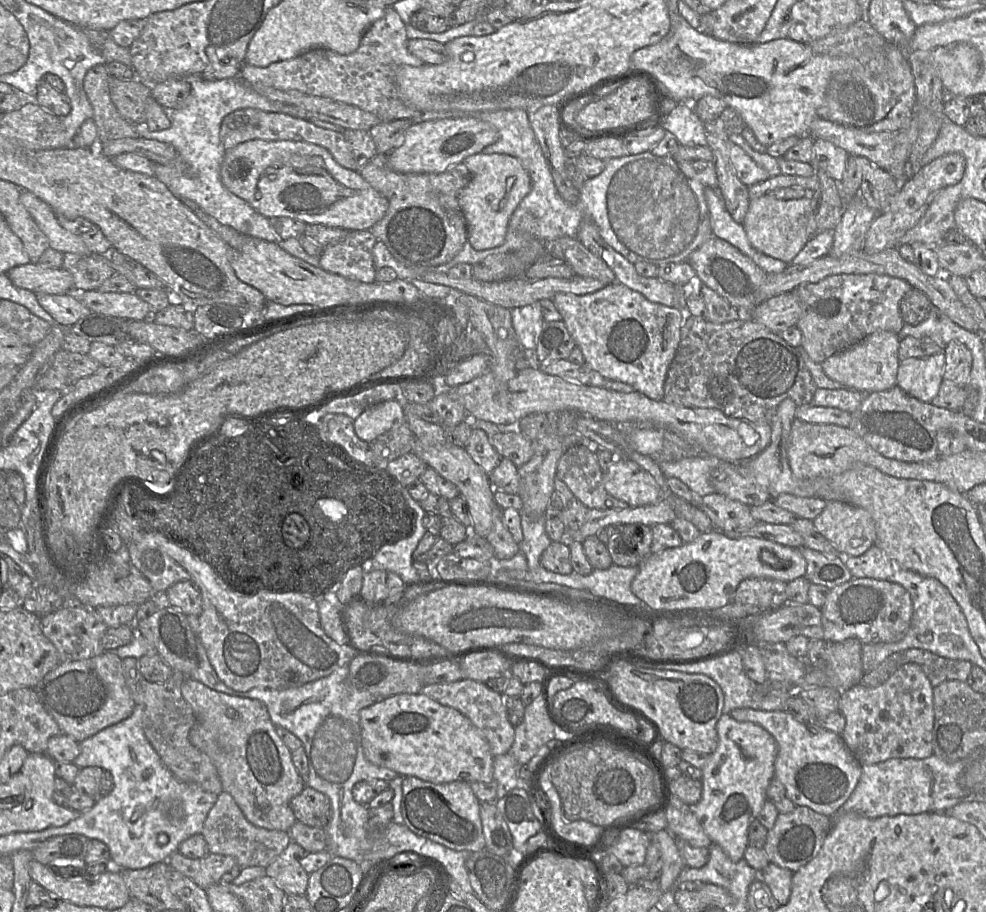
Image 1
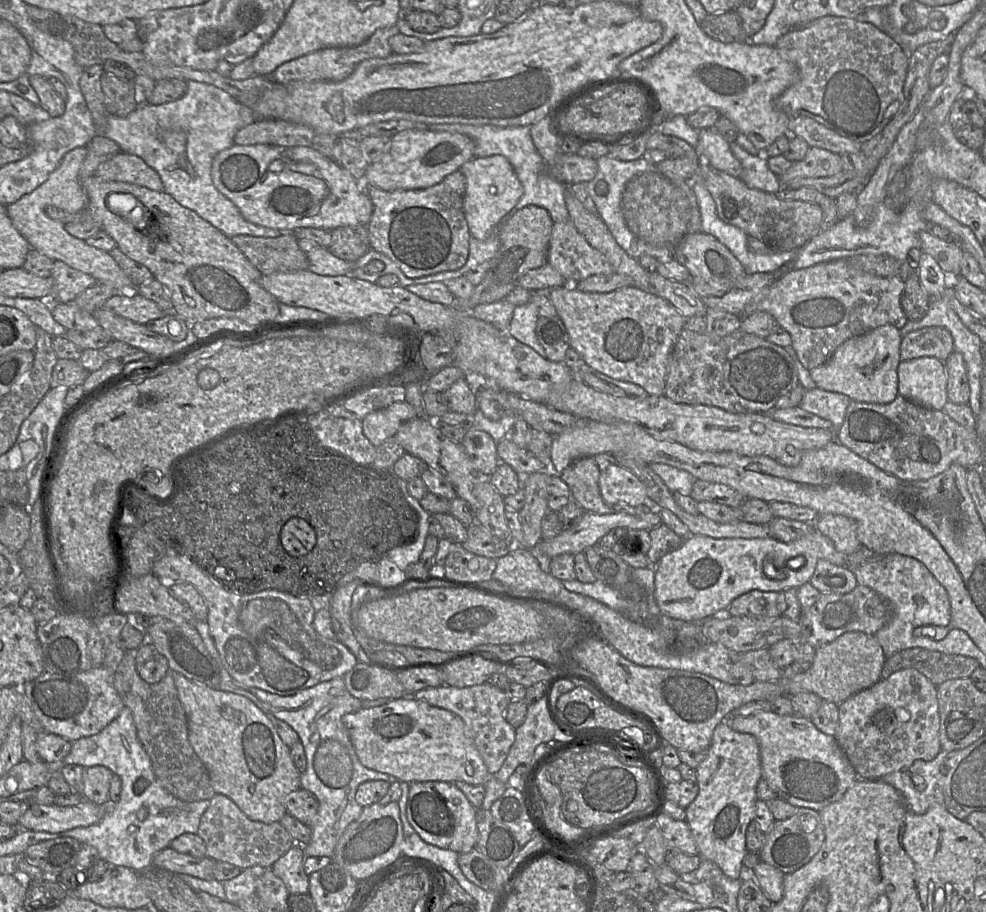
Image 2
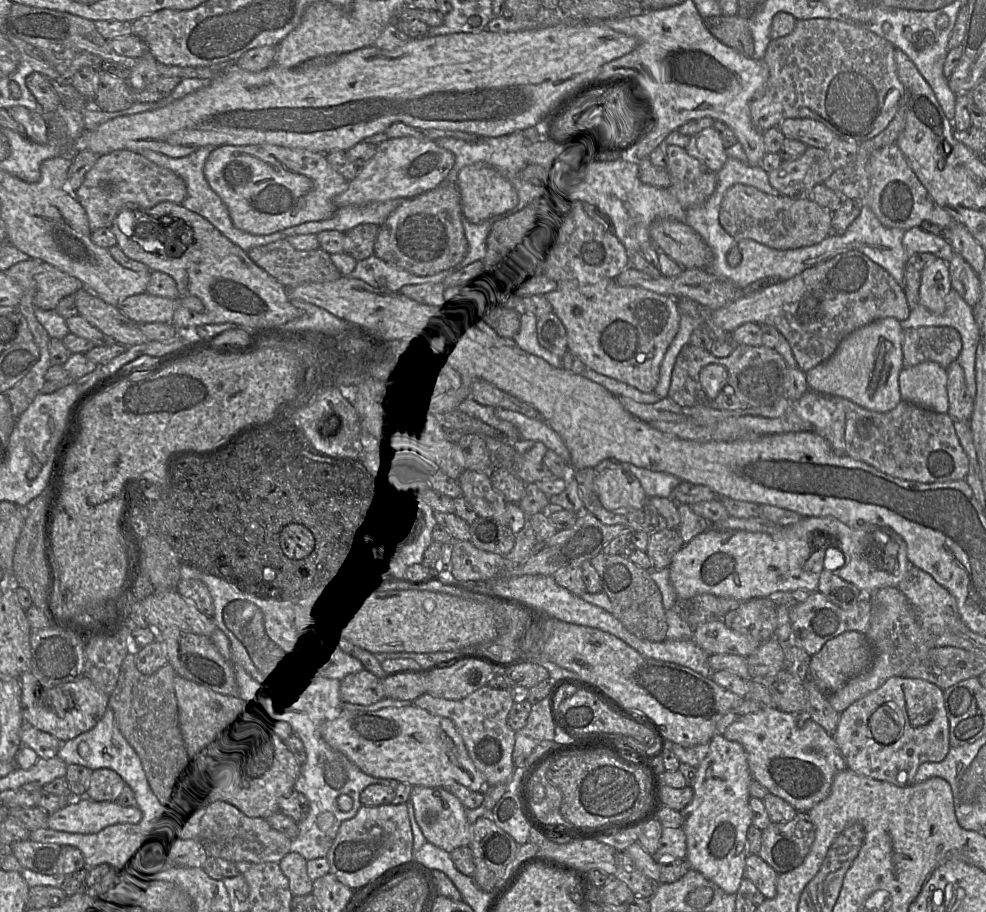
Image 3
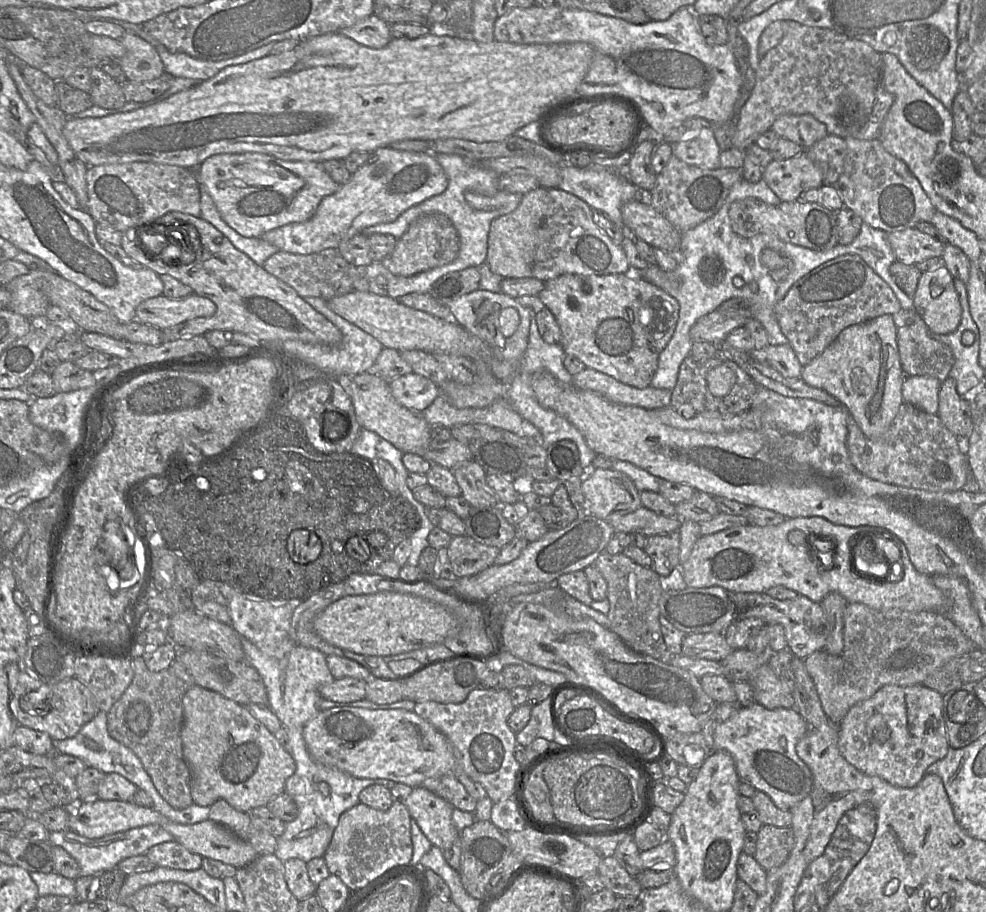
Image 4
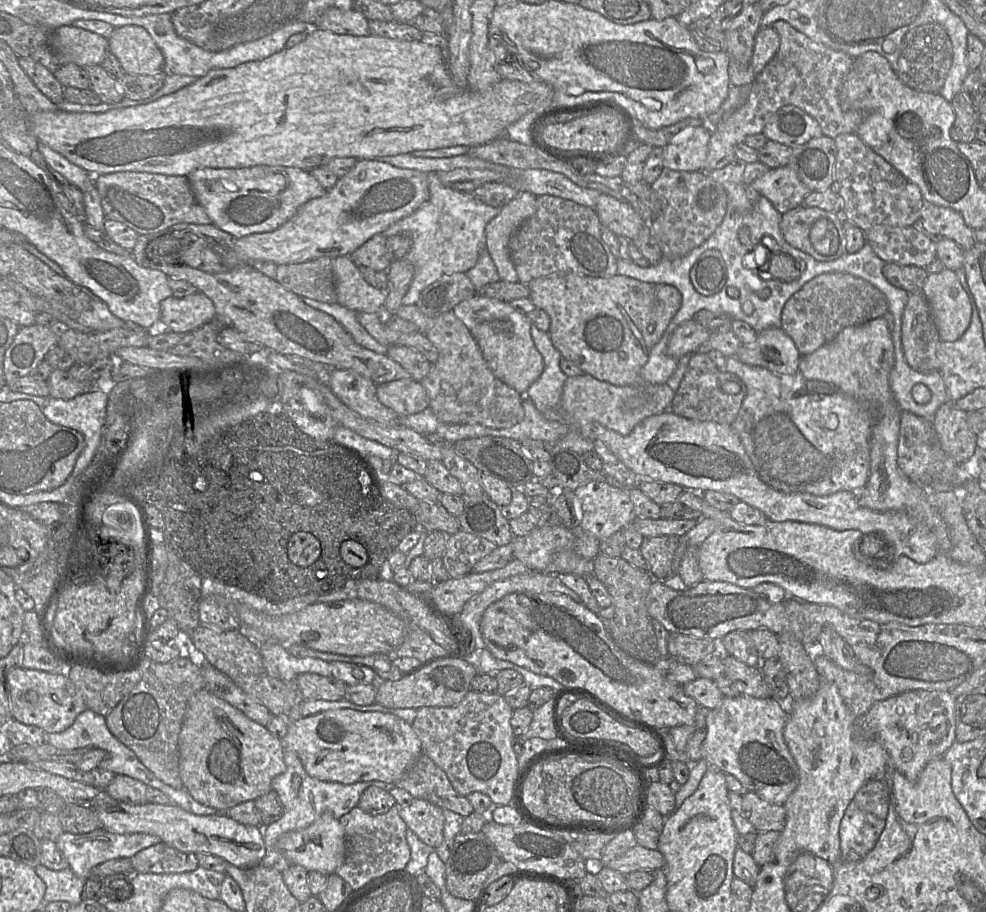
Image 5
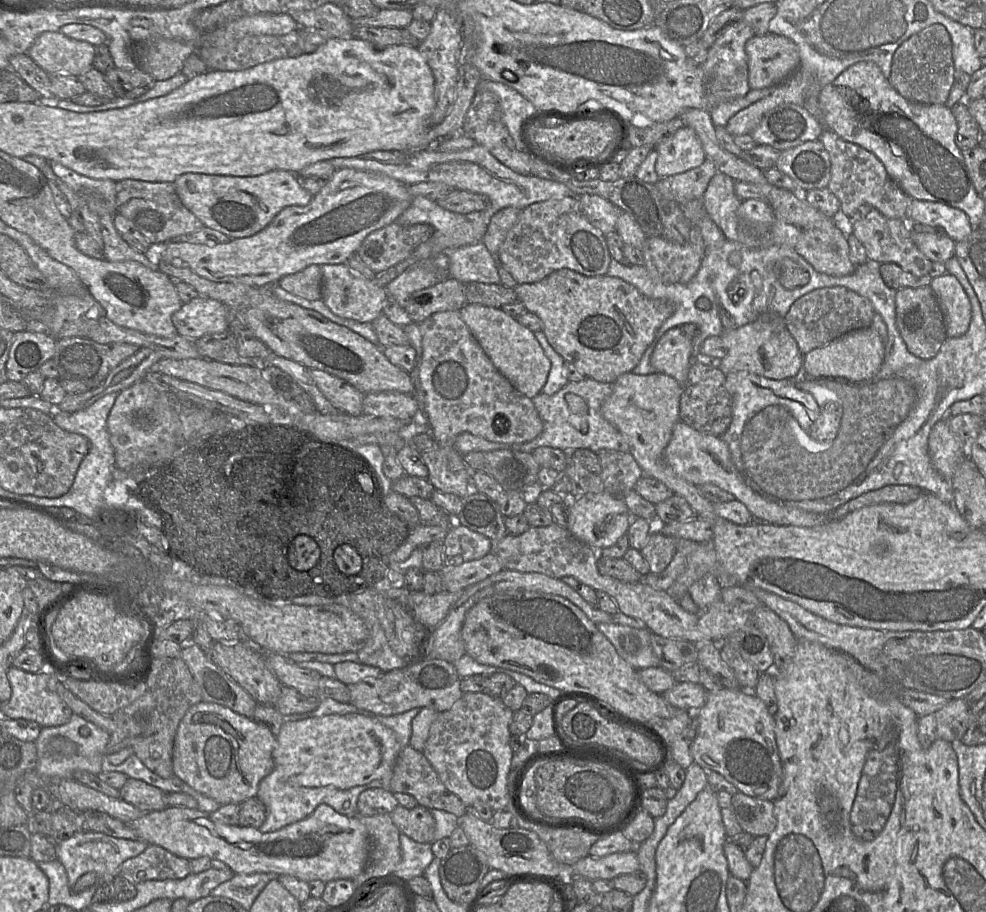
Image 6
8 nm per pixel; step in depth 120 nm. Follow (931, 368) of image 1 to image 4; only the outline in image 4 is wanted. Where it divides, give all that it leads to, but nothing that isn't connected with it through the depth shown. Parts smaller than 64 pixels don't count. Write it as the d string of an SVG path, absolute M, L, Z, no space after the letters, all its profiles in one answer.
M931 375L906 376L902 385L903 401L930 414L937 414L941 381Z

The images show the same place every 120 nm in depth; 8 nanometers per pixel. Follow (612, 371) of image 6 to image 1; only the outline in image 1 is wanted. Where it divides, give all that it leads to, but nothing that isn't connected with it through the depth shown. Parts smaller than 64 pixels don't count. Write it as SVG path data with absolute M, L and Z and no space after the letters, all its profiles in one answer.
M618 281L588 294L559 292L552 300L572 339L582 351L585 364L598 378L626 383L652 400L663 400L667 372L678 349L681 326L686 316L682 309L651 302L641 293Z

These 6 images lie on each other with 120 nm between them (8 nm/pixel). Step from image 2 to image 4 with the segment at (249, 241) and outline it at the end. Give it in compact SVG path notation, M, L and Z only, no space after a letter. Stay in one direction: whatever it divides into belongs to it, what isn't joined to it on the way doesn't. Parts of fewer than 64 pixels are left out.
M329 248L308 255L292 254L279 250L270 256L262 267L269 274L292 287L302 298L317 297L328 301L353 291L349 266L350 264L339 254L337 249Z

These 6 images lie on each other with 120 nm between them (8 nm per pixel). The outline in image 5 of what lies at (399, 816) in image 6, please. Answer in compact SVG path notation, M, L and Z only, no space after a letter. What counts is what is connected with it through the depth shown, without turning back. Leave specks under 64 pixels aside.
M414 798L407 806L399 806L399 815L418 838L434 849L444 840L443 809L427 800Z

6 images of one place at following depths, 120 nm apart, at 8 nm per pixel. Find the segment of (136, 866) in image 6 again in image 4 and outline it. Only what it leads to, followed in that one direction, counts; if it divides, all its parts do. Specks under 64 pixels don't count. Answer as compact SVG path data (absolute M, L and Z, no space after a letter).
M173 840L157 844L148 849L145 855L156 867L193 871L202 866L203 857L192 853L183 845Z

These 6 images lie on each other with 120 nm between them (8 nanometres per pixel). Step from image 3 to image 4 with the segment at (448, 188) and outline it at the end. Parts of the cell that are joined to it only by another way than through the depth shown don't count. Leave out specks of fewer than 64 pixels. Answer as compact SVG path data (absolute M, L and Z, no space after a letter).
M438 213L426 214L415 220L397 239L393 252L381 263L392 274L408 277L446 265L457 257L458 252L459 237L449 219Z

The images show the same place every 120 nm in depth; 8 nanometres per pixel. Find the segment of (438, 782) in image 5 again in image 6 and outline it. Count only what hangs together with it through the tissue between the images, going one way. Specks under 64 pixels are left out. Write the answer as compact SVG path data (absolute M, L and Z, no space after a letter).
M410 744L402 748L396 758L392 770L390 791L392 793L398 792L409 794L415 798L418 805L428 809L444 810L457 817L461 817L469 810L457 795L445 787L437 772L423 755L422 751L415 750L412 746L410 746Z

